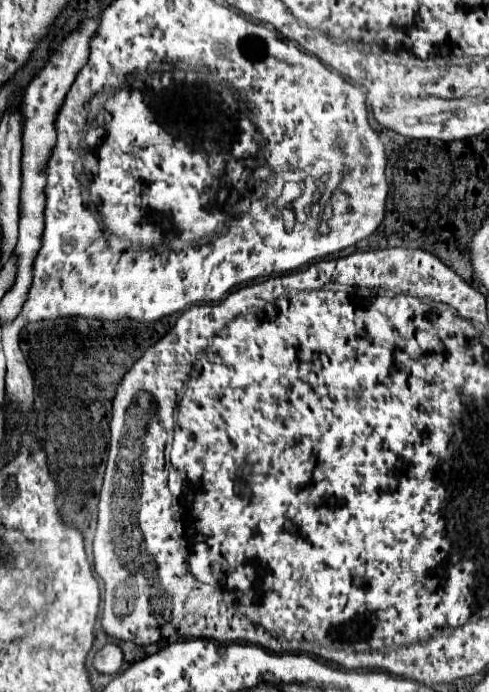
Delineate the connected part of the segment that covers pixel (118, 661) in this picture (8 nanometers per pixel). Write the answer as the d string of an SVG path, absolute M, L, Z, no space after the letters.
M106 644L102 650L96 652L94 656L94 668L102 674L118 674L122 668L122 652L116 644Z

